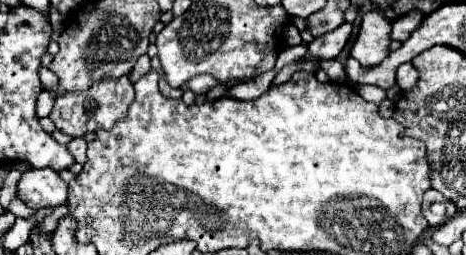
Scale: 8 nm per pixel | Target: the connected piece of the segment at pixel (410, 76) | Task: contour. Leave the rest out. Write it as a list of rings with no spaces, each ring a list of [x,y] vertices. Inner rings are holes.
[[[406,62],[406,64],[400,64],[398,66],[398,72],[396,72],[396,82],[402,90],[410,90],[410,86],[416,86],[416,80],[418,80],[418,70]]]

